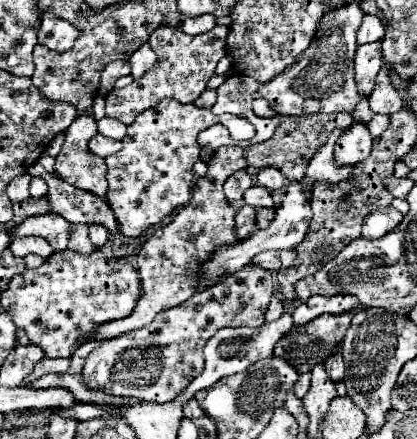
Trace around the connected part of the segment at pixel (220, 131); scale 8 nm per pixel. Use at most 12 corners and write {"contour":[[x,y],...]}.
{"contour":[[214,124],[198,134],[202,148],[236,144],[228,128]]}

